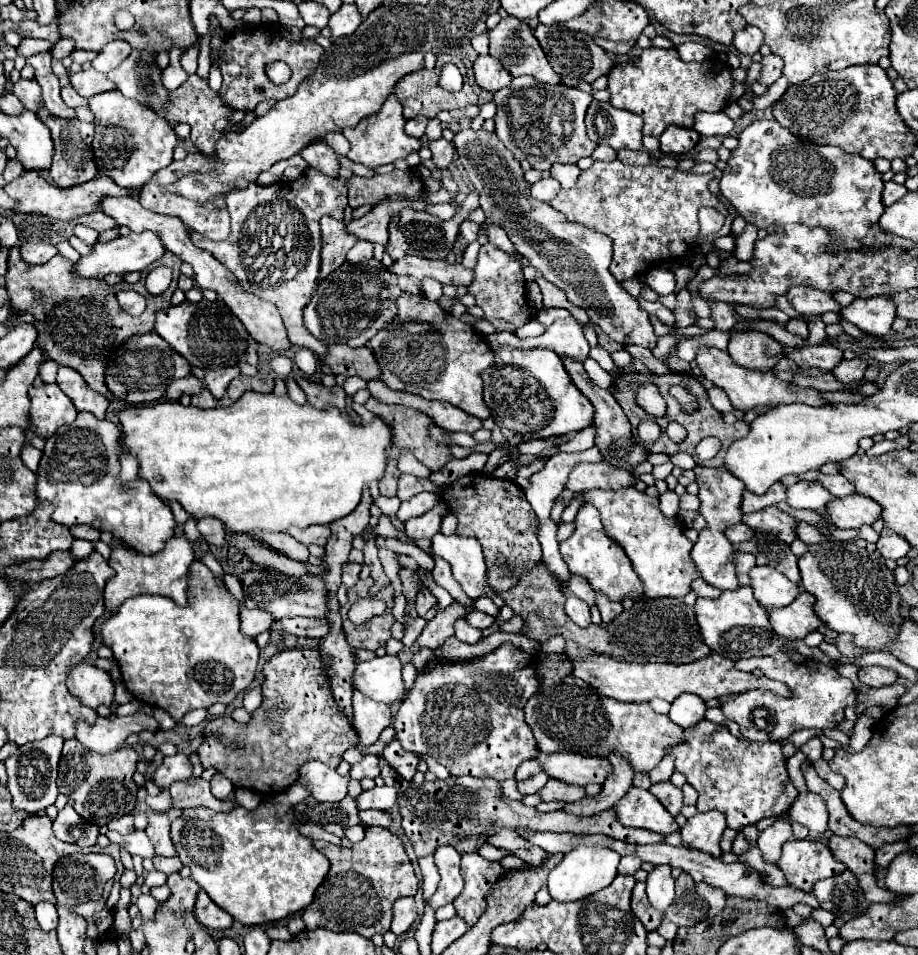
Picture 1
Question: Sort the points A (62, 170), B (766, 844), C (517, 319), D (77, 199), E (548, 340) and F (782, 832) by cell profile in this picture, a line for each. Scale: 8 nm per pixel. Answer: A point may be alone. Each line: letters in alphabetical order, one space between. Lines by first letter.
A
B F
C
D
E

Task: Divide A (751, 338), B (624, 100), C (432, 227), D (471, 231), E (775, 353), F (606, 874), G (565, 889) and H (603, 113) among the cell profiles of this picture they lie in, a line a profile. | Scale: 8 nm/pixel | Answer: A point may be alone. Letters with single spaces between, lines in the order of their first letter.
A E
B
C
D
F G
H

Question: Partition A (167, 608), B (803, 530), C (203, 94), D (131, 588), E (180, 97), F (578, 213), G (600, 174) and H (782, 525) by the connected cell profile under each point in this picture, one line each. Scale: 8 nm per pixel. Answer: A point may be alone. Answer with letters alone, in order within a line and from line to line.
A
B
C E
D
F G
H

